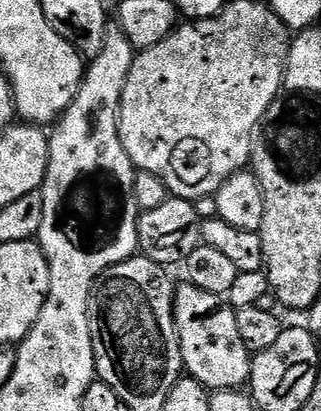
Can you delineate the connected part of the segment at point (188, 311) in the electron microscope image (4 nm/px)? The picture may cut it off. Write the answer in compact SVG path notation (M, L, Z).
M184 282L176 288L176 305L172 315L176 317L176 333L180 339L180 349L184 359L184 372L191 379L197 380L203 388L217 392L240 390L251 381L252 356L246 342L242 342L242 334L238 334L238 318L236 308L228 305L223 296L215 296L206 290L198 290L198 286Z

